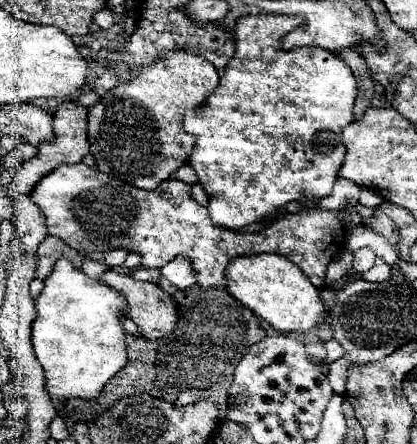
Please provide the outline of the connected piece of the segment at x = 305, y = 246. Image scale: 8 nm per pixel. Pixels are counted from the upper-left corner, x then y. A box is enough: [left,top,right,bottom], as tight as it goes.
[31,162,345,288]

